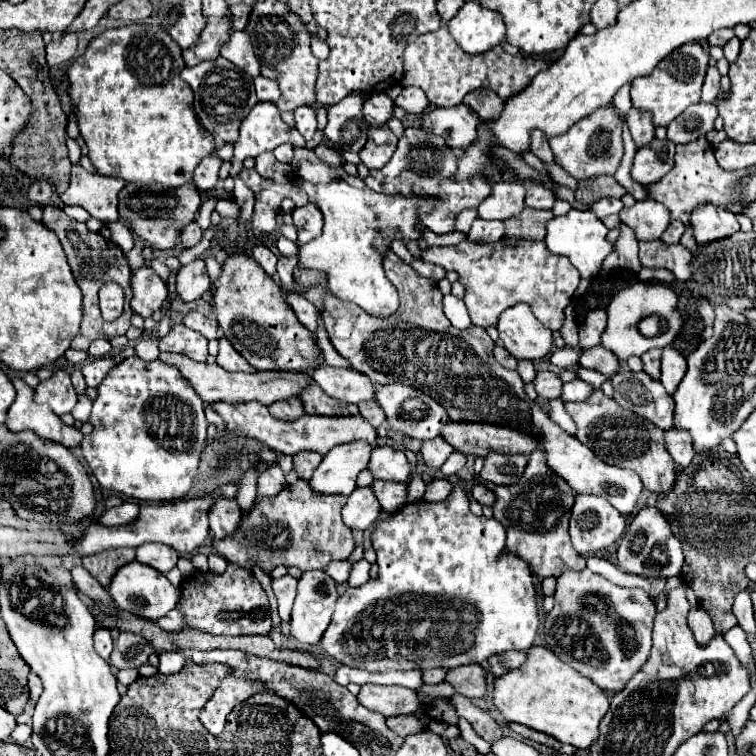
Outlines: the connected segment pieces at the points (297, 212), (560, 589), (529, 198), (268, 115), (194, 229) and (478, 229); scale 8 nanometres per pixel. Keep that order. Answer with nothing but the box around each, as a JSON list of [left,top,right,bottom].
[[292,203,322,247],[544,569,654,691],[526,183,556,209],[232,103,306,177],[180,221,202,247],[468,217,506,243]]

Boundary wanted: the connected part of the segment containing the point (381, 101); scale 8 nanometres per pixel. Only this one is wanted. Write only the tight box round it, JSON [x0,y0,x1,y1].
[366,93,394,125]

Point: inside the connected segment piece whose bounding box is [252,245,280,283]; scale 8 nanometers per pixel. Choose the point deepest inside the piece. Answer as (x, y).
(267, 259)

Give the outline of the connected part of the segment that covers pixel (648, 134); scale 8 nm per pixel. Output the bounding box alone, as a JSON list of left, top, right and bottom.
[626,107,654,147]

